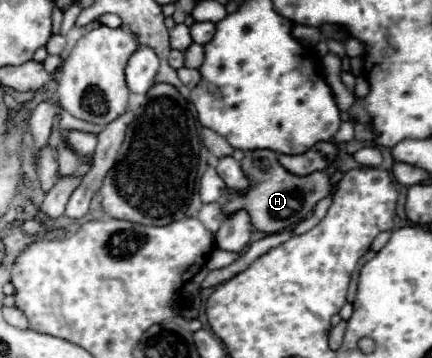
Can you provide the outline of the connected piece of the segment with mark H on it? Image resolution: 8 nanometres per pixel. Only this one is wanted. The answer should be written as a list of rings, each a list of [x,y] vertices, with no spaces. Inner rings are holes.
[[[249,151],[241,161],[241,169],[249,179],[247,193],[227,191],[227,203],[223,203],[223,215],[231,217],[233,213],[245,209],[251,217],[251,225],[263,233],[279,233],[295,227],[299,221],[307,217],[315,209],[315,205],[329,193],[329,175],[327,173],[313,173],[307,177],[299,177],[289,173],[281,163],[275,151]]]

